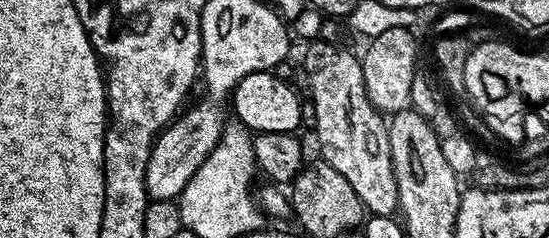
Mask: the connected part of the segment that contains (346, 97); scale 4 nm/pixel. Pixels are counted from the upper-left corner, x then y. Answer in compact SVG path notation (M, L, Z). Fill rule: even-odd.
M319 39L311 42L307 46L308 49L304 53L304 69L308 72L308 85L312 88L310 93L310 100L314 102L315 110L317 111L317 125L314 130L314 136L320 140L320 153L319 156L323 160L327 161L330 167L334 167L334 171L338 171L338 175L342 175L346 179L346 183L350 183L350 187L354 187L354 191L358 195L358 199L364 204L365 210L369 214L378 217L390 217L393 216L400 208L400 200L398 199L398 183L396 182L396 176L394 175L394 163L392 162L392 156L390 155L390 139L388 138L388 126L386 124L385 114L381 113L379 109L374 107L374 103L368 97L366 91L366 83L362 79L362 67L360 66L361 58L356 57L351 53L352 49L348 47L340 48L336 45L331 45Z

